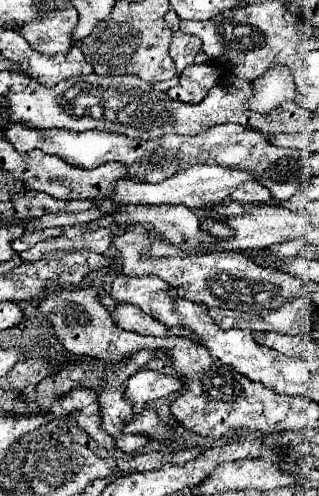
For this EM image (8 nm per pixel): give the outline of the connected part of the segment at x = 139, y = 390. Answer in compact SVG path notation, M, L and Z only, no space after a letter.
M141 369L127 379L127 385L123 387L123 397L133 405L141 405L147 401L167 397L175 393L179 387L181 387L181 381L171 375L163 375L151 369Z

